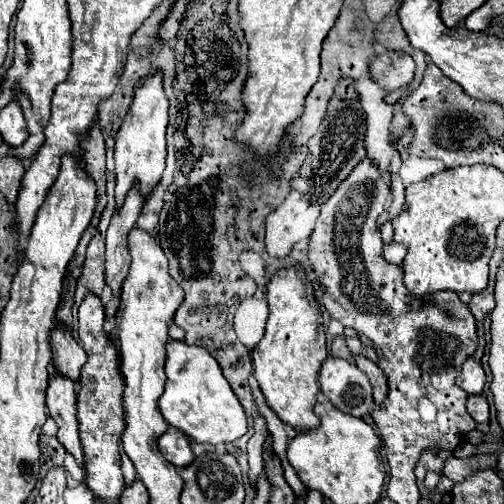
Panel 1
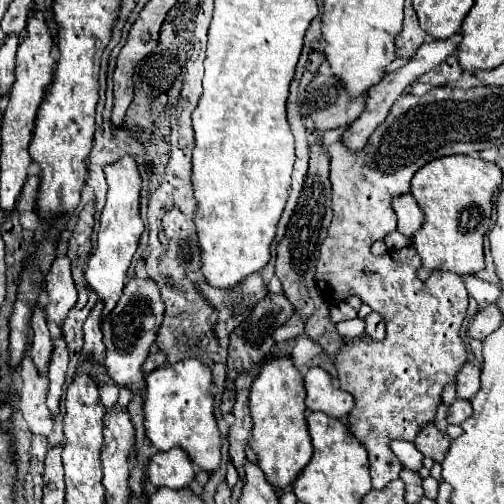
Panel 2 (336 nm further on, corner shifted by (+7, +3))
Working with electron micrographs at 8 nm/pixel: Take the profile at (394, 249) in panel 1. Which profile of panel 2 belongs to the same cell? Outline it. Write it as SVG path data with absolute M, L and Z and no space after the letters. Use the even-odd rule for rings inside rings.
M410 193L394 197L392 199L392 209L398 217L398 231L404 233L406 237L412 237L422 227L424 215L422 215L420 207L416 205L416 201Z

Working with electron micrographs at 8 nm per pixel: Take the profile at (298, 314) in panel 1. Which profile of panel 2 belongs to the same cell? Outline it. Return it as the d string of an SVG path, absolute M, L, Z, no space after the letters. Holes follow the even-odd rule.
M290 357L270 359L260 369L250 389L250 417L254 423L250 449L256 453L260 469L276 491L282 491L284 487L292 485L312 459L312 443L306 427L304 399L304 381Z

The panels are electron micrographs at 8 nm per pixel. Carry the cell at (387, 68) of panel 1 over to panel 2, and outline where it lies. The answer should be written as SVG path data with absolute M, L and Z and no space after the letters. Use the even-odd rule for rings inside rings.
M322 63L306 89L300 89L300 111L312 121L316 131L346 127L364 111L364 97L350 101L342 83L332 75L330 65Z

